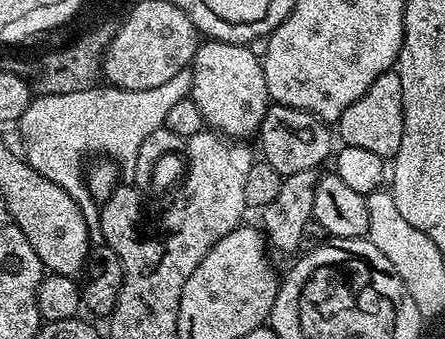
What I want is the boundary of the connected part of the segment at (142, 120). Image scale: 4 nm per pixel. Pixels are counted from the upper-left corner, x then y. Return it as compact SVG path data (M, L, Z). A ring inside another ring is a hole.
M183 68L173 78L155 88L127 90L114 86L96 86L73 94L38 96L32 99L17 121L25 152L24 159L40 175L66 190L80 206L92 243L105 242L99 220L100 205L87 188L85 165L93 163L111 168L112 179L120 181L123 168L134 169L137 152L153 131L164 127L174 105L191 93L193 70Z

